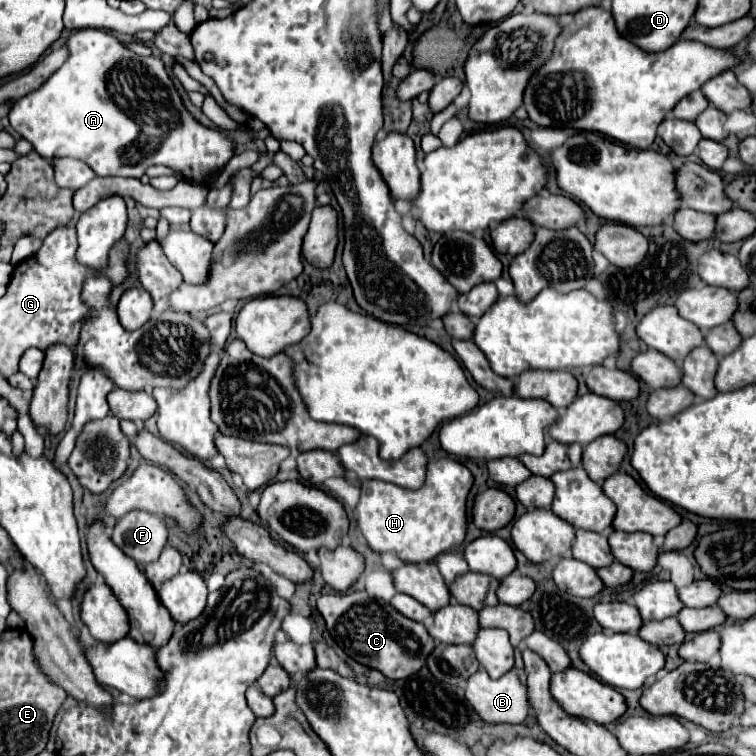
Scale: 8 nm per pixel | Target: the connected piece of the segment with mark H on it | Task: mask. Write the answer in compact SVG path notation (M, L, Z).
M448 458L428 464L426 484L420 490L406 490L382 480L366 480L362 482L362 496L356 506L358 528L376 552L394 550L400 560L410 564L432 562L438 554L464 542L466 502L472 484L470 470Z

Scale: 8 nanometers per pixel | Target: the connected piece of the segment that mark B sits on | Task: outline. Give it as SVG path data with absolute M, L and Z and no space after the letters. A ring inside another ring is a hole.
M478 670L468 678L466 686L466 700L474 706L474 710L480 714L484 722L492 724L522 724L526 716L532 712L530 700L528 700L528 688L526 688L526 674L522 670L510 670L498 680L492 680L486 670Z

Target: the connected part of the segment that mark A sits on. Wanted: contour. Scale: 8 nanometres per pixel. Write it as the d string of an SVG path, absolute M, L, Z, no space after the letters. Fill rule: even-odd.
M80 30L68 38L66 46L70 50L66 64L54 72L40 86L40 90L34 90L14 102L8 114L12 128L32 142L34 150L42 158L54 160L60 156L70 156L84 160L96 172L96 176L130 178L140 178L152 164L164 164L194 186L206 186L208 178L212 180L212 176L220 174L220 170L228 164L228 158L232 158L236 148L234 142L226 132L200 124L186 110L164 68L162 58L136 56L104 30Z

